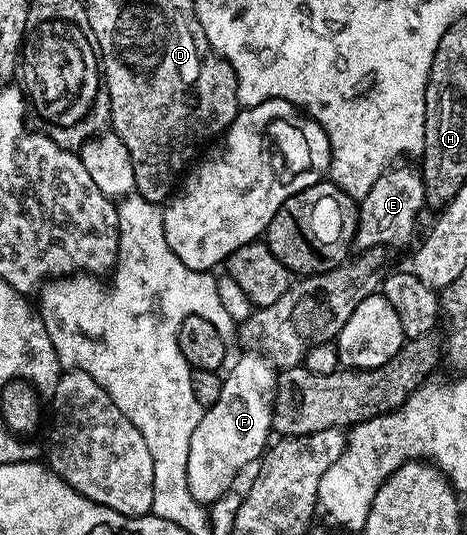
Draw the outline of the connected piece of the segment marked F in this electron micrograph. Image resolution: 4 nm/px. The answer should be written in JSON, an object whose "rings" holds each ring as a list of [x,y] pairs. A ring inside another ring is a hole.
{"rings":[[[243,352],[240,355],[235,363],[230,363],[231,371],[223,378],[221,396],[217,396],[217,404],[204,409],[197,428],[193,428],[193,440],[189,440],[189,492],[193,500],[204,504],[215,502],[223,493],[232,489],[236,485],[235,477],[250,462],[255,464],[262,459],[268,445],[267,437],[272,437],[273,434],[272,399],[268,394],[275,389],[276,367],[261,354]]]}

